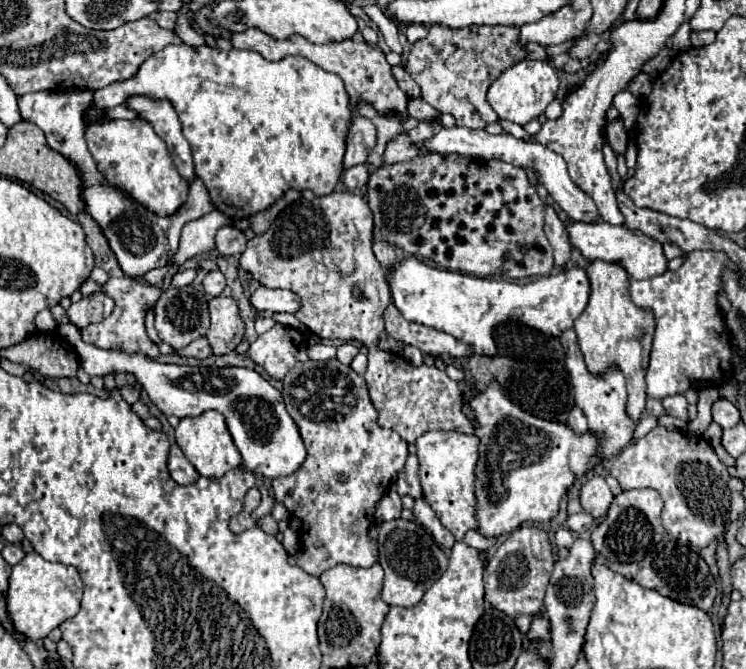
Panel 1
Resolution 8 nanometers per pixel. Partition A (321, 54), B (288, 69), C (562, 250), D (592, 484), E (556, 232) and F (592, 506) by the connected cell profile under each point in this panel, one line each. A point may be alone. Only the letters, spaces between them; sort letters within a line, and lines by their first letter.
A
B
C E
D F

